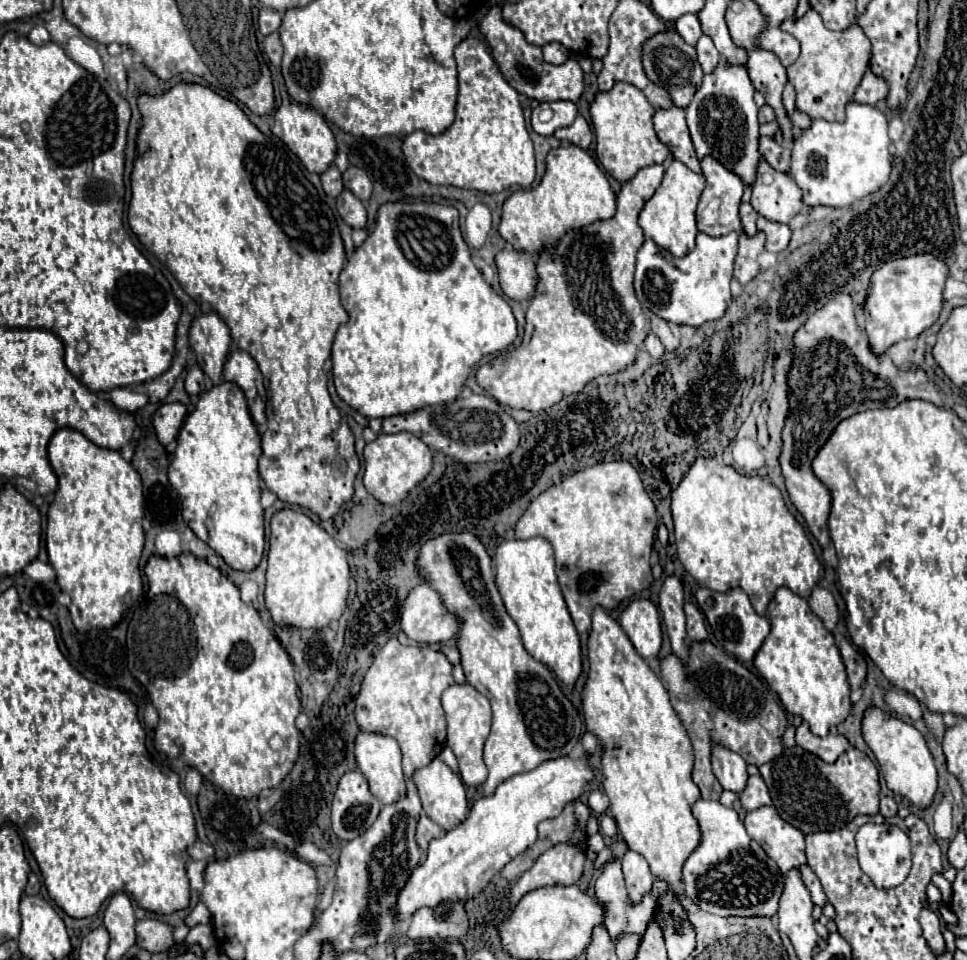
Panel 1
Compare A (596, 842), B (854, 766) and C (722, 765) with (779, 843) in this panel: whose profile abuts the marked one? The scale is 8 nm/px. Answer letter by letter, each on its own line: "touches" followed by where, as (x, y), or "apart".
A: apart
B: touches (787, 821)
C: apart

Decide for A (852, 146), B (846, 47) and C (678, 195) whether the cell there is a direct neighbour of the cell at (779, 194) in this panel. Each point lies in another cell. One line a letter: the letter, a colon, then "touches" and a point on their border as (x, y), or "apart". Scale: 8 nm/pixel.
A: touches (800, 190)
B: apart
C: apart

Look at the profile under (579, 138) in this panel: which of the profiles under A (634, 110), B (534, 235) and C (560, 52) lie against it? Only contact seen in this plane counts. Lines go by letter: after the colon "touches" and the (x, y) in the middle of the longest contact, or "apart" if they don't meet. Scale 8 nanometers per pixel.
A: touches (593, 131)
B: touches (575, 145)
C: apart

